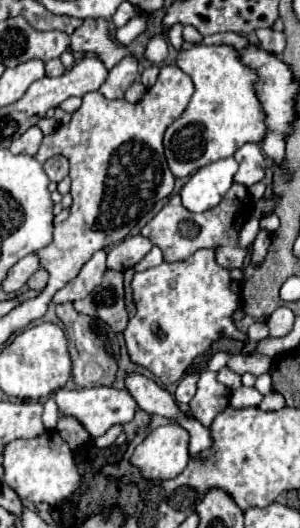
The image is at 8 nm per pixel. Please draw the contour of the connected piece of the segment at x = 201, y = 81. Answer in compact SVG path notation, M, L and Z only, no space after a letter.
M193 45L191 49L181 49L177 67L193 79L195 93L185 113L165 131L165 157L173 177L189 177L213 161L233 157L235 151L245 143L263 141L267 125L261 101L255 93L257 73L243 65L235 47Z

